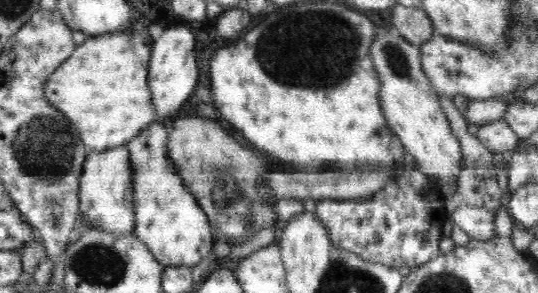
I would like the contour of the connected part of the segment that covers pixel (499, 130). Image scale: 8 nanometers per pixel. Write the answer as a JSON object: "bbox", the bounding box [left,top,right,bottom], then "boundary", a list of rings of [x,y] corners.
{"bbox":[477,121,518,157],"boundary":[[[504,121],[478,126],[477,138],[490,153],[503,153],[509,157],[517,151],[518,136]]]}

